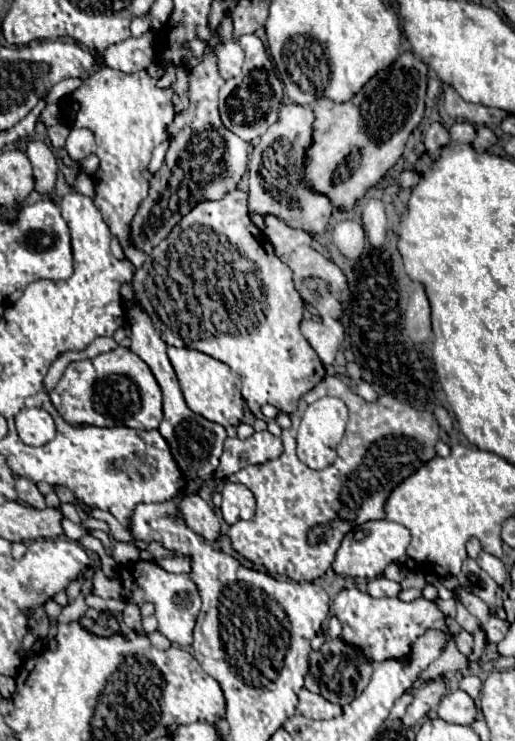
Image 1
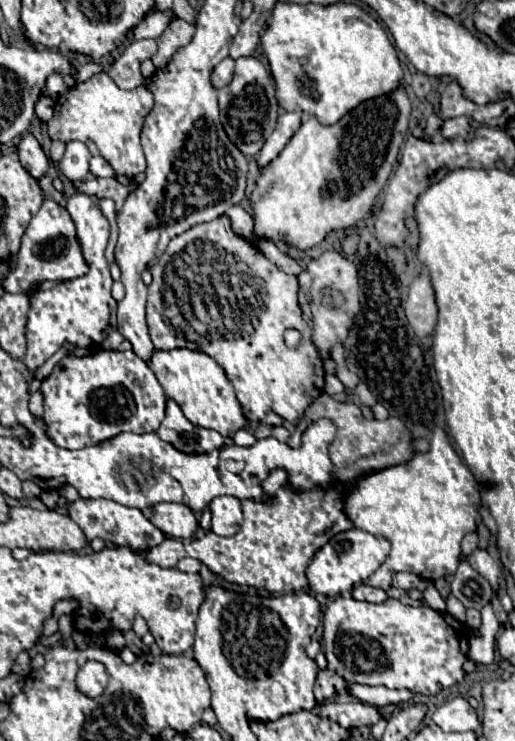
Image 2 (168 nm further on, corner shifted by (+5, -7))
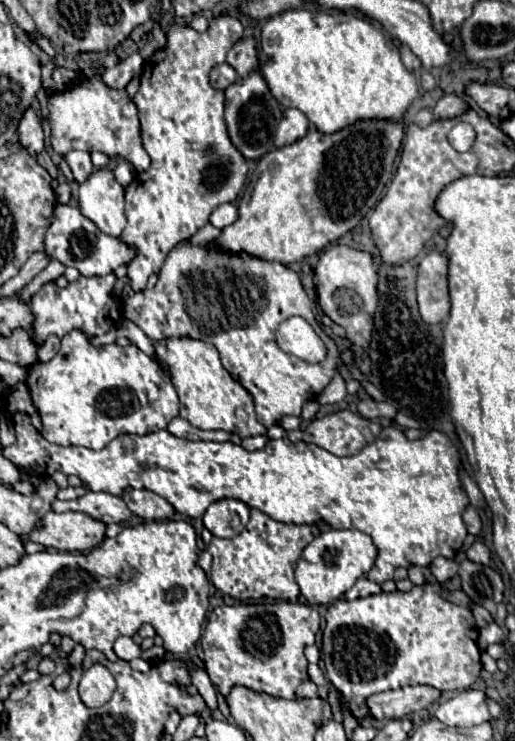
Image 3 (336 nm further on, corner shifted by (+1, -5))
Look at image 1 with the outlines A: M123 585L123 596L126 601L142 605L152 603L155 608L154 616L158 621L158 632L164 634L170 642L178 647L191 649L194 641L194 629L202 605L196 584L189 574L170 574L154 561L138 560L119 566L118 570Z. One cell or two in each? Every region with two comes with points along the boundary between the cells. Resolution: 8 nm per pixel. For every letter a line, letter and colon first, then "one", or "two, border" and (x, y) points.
A: one

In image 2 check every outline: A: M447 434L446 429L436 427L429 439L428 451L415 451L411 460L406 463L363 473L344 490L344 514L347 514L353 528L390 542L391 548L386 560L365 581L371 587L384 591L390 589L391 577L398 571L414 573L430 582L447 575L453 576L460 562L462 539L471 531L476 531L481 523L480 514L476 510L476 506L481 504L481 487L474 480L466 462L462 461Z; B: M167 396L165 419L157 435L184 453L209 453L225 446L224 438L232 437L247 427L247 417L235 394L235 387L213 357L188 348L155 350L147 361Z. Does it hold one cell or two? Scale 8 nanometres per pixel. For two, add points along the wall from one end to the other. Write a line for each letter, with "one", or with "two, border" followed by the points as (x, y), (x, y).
A: one
B: two, border (167, 398), (169, 397), (193, 424), (217, 430), (224, 437)

